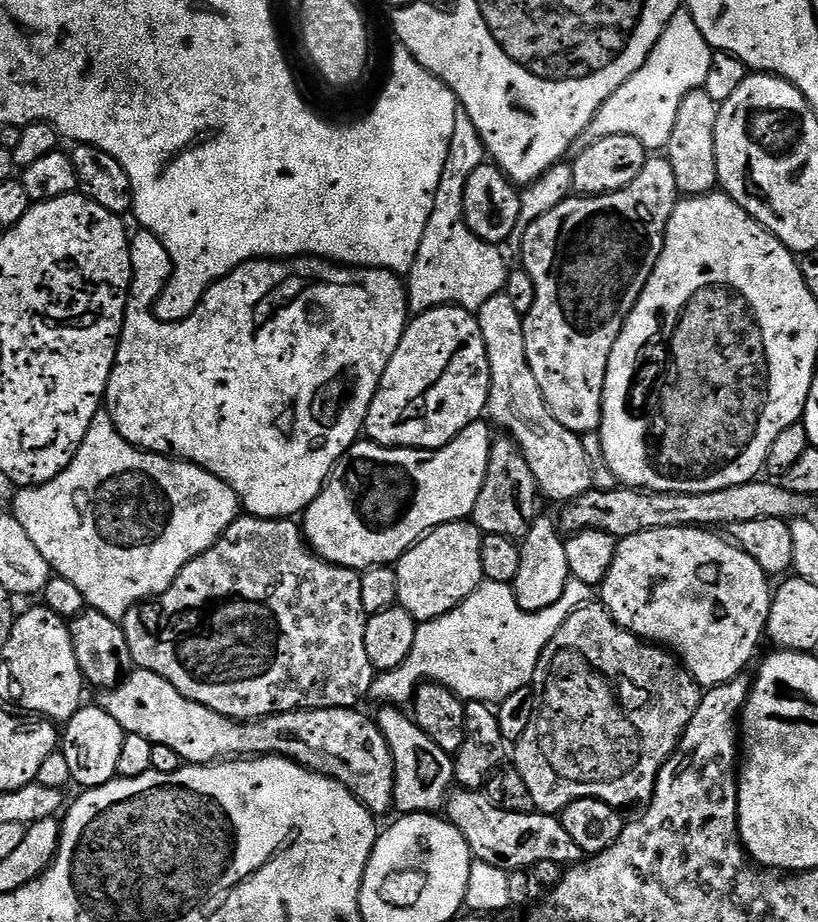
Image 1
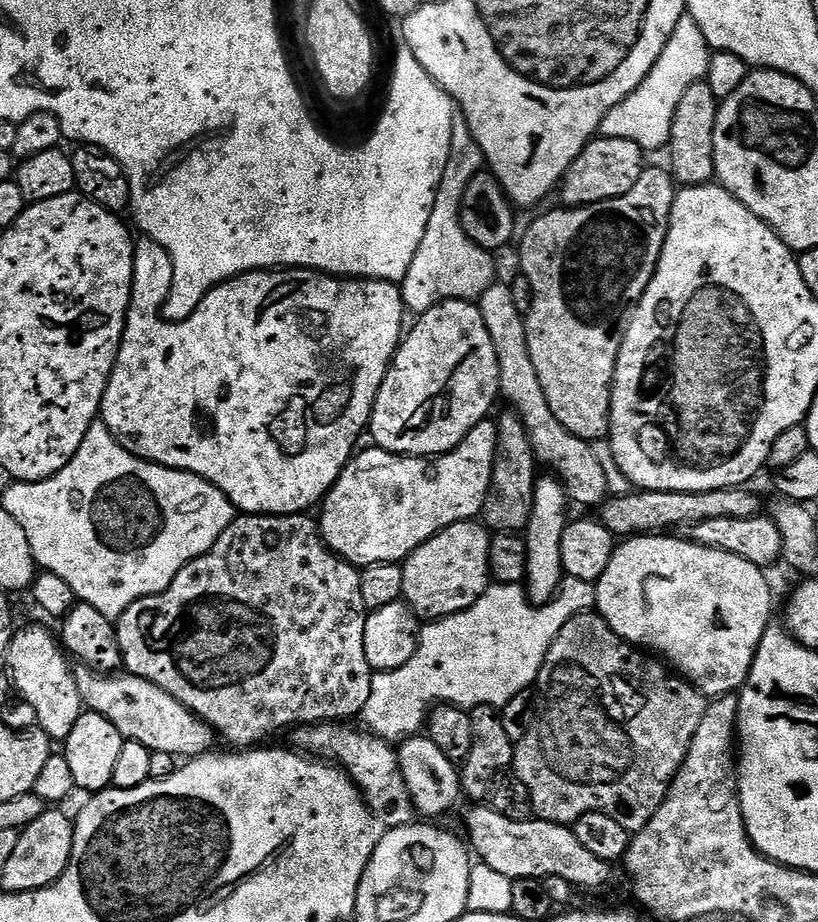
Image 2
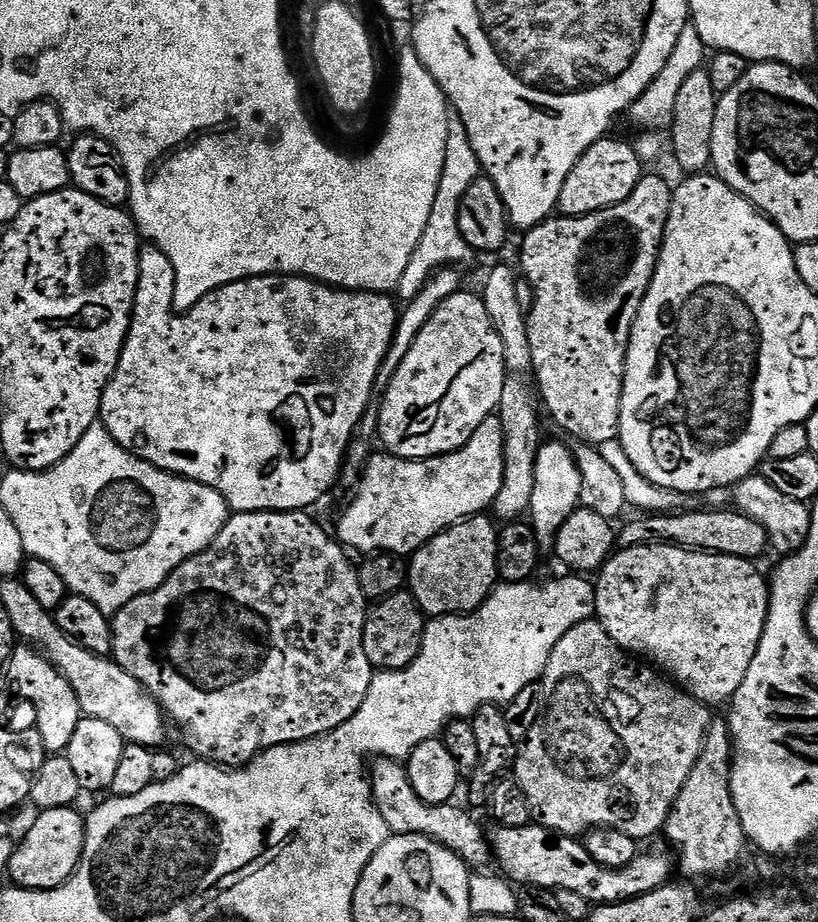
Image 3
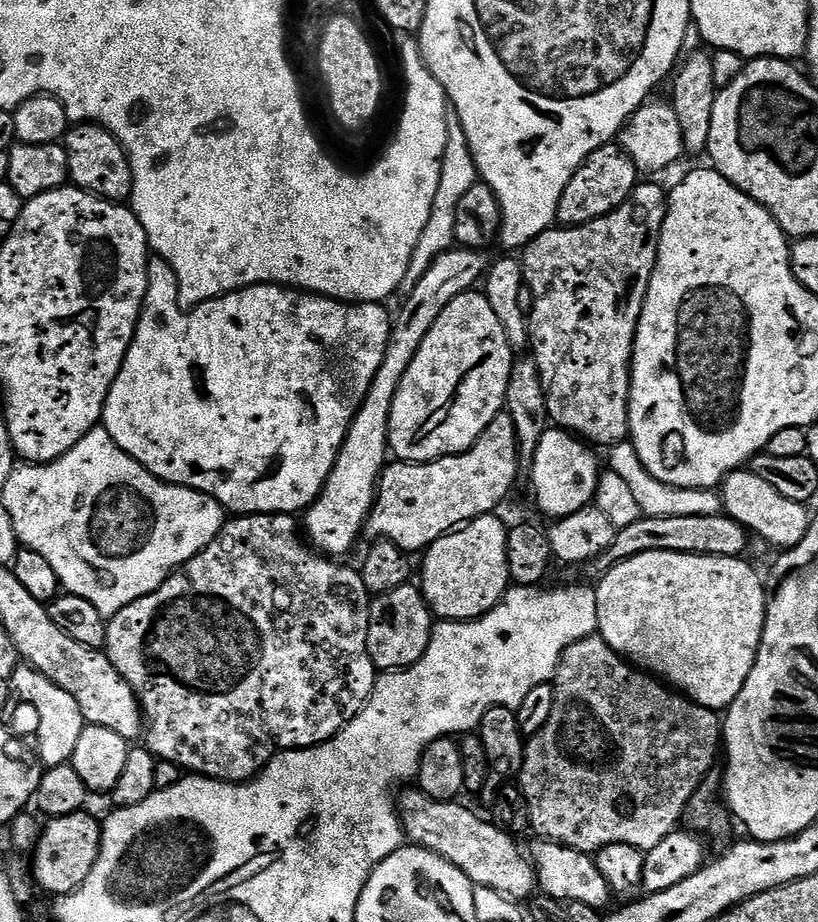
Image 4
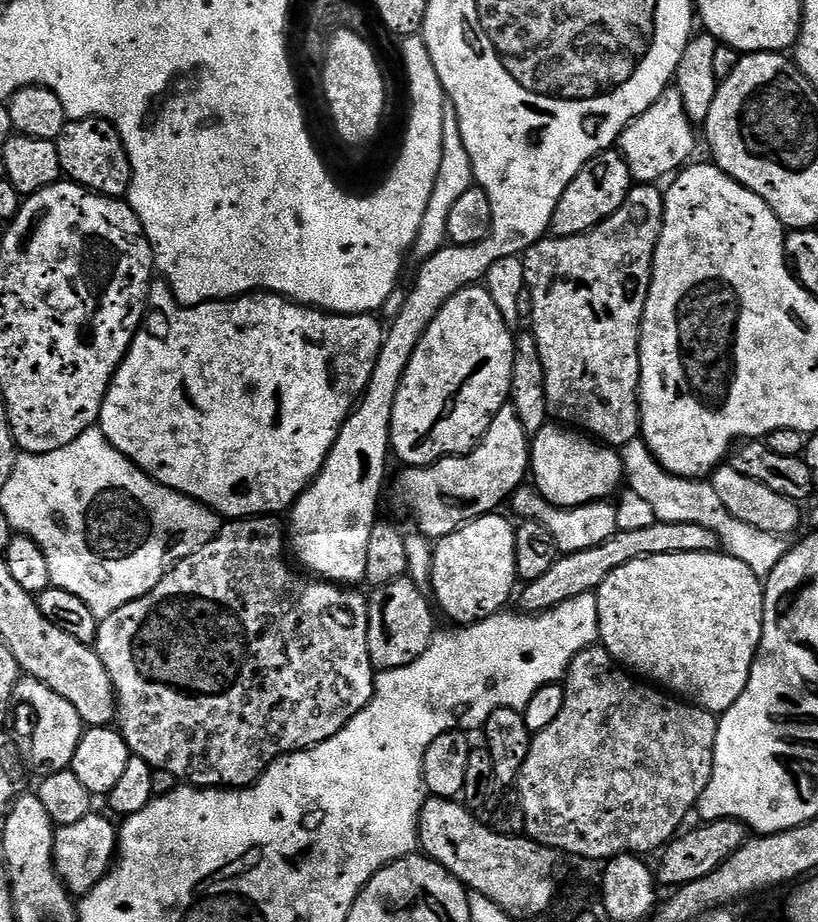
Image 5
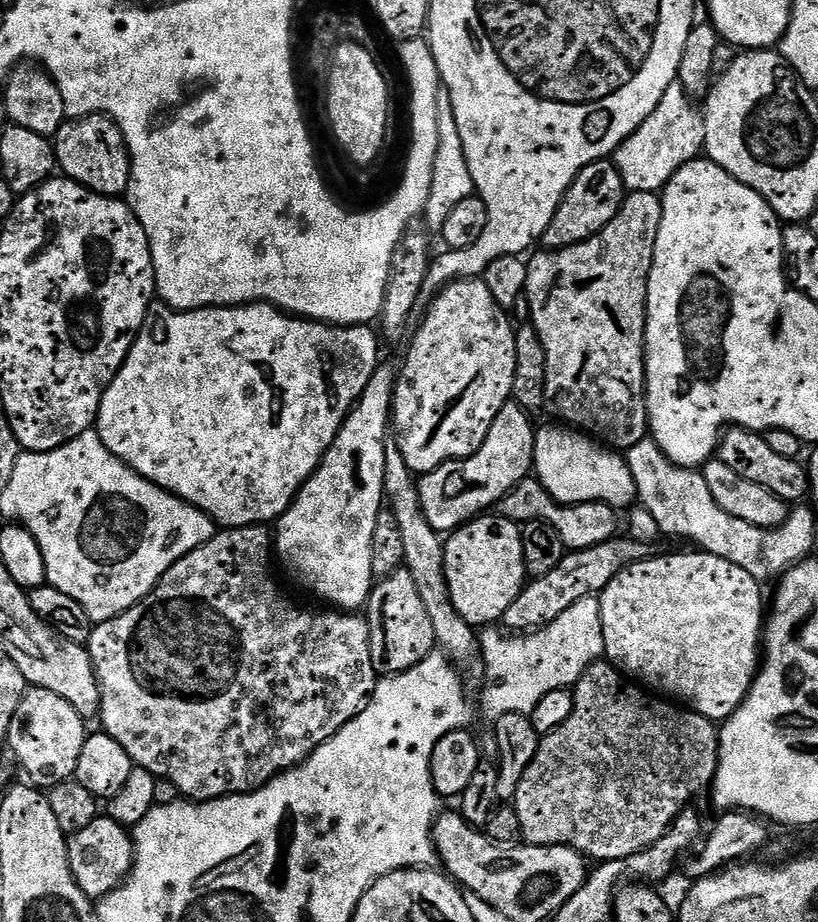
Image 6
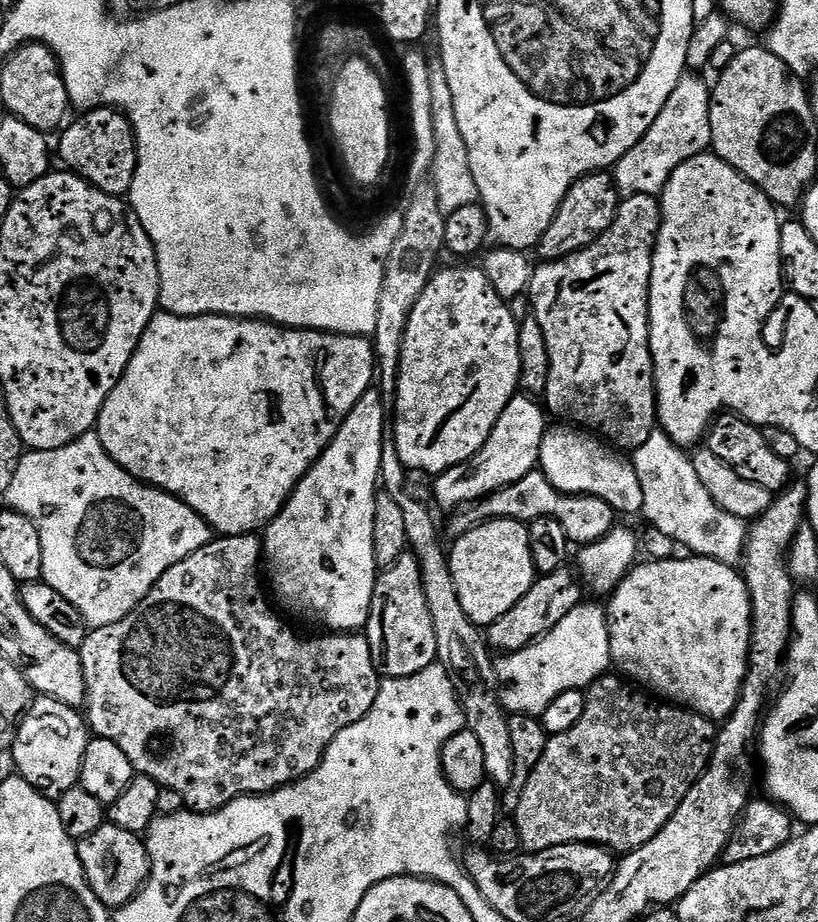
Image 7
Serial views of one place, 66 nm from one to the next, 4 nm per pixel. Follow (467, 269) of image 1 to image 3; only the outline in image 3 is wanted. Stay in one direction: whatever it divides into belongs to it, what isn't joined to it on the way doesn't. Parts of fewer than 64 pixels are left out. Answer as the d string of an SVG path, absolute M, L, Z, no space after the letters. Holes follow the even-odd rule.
M456 111L448 114L448 137L446 138L446 162L442 166L442 178L438 182L438 194L434 194L434 206L430 210L430 218L426 222L426 234L422 234L422 242L418 242L418 250L410 258L410 266L406 266L406 274L402 274L398 296L401 301L412 300L424 283L439 270L449 266L461 266L474 256L473 250L462 238L458 226L460 199L470 190L475 180L481 179L482 169L478 162L478 154L474 154L474 146L470 146L470 134L466 134L466 126Z

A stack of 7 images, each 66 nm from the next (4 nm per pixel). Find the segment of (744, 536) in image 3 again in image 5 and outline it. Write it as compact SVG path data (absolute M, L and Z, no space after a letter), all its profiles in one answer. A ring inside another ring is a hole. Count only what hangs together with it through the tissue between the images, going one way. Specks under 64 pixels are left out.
M657 522L646 530L617 530L602 546L590 546L590 550L563 553L554 566L542 578L534 578L523 585L519 593L519 607L525 613L546 612L554 606L562 606L562 602L570 602L570 598L578 598L578 594L595 592L618 570L618 566L626 566L626 562L634 562L638 558L650 558L658 554L698 554L699 552L715 552L720 548L720 537L715 536L706 526L698 526L690 522Z

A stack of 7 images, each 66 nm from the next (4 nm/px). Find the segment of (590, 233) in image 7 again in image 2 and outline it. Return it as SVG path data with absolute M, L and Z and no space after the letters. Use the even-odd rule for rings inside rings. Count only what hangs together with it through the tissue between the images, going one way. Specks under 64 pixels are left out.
M600 136L588 141L588 144L574 158L574 162L566 170L563 180L558 185L558 196L570 208L581 208L598 202L606 202L610 198L618 198L626 194L638 182L646 167L646 153L638 146L638 142L630 142L626 138L610 138Z

